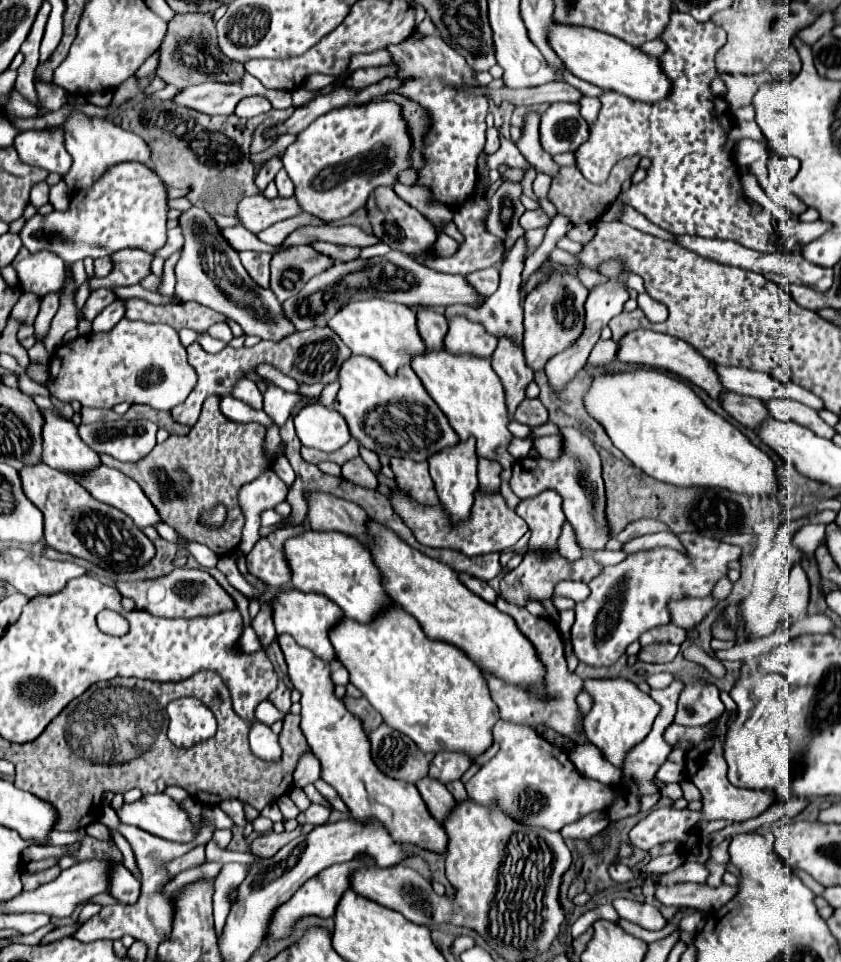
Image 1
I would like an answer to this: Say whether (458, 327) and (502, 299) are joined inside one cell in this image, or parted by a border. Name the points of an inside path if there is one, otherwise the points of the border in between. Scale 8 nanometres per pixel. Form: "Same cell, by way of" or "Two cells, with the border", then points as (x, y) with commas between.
Two cells, with the border (448, 319), (455, 316), (468, 317), (471, 322), (481, 324), (488, 333), (498, 337)

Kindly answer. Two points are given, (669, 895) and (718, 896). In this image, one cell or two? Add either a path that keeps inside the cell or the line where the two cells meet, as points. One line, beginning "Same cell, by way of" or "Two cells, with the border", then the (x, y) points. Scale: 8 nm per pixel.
Same cell, by way of (699, 898)

